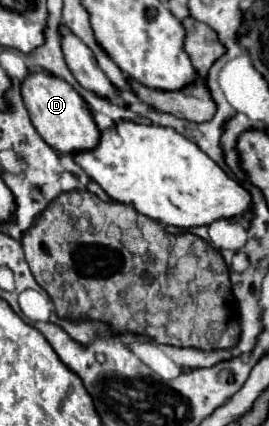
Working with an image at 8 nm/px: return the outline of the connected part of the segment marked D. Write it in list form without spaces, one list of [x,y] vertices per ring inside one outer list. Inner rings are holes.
[[[44,71],[30,73],[22,81],[22,99],[30,113],[32,125],[52,149],[64,155],[76,155],[80,151],[92,151],[96,149],[96,143],[100,143],[100,129],[96,127],[86,101],[68,83],[64,83],[64,79]]]

